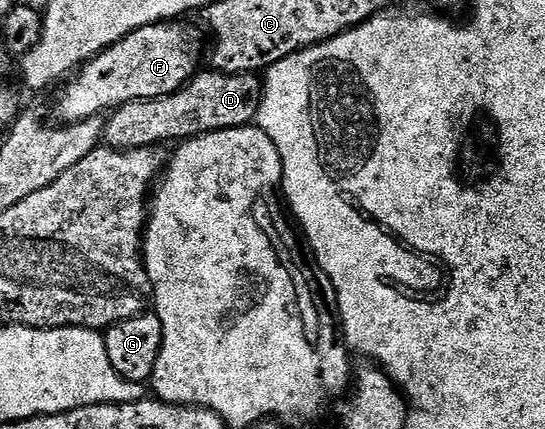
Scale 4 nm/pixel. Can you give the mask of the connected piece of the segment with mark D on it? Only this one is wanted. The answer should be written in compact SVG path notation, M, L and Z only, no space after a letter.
M199 71L171 96L155 100L131 100L113 109L104 124L104 140L111 148L153 148L161 140L185 142L203 132L244 128L255 123L258 101L262 98L263 81L253 72Z

